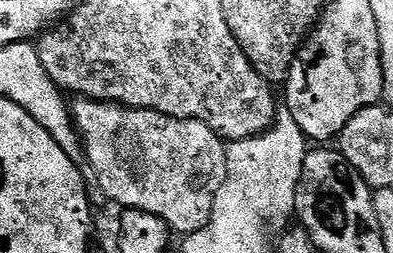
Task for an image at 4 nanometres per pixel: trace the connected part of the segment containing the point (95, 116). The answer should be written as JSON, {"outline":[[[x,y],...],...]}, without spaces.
{"outline":[[[77,99],[72,102],[71,116],[83,146],[84,160],[89,160],[97,185],[109,201],[122,210],[147,211],[169,224],[174,234],[188,235],[199,231],[211,219],[211,207],[219,187],[227,179],[226,142],[207,123],[195,119],[168,117],[150,109],[128,109],[112,101]]]}

